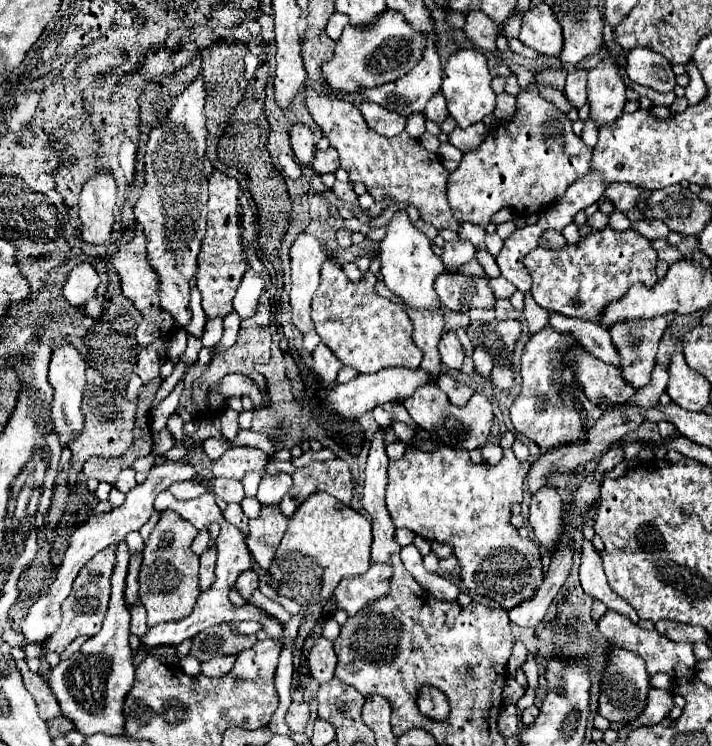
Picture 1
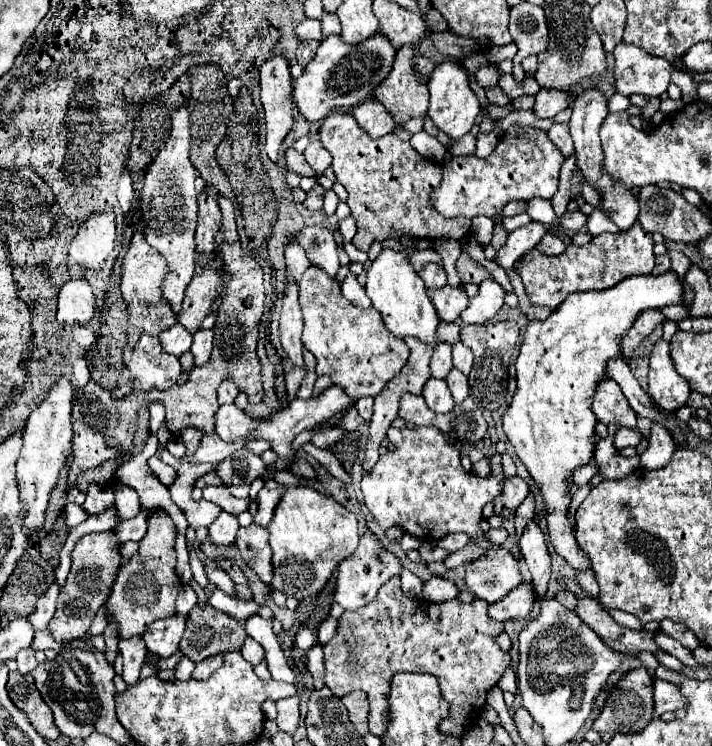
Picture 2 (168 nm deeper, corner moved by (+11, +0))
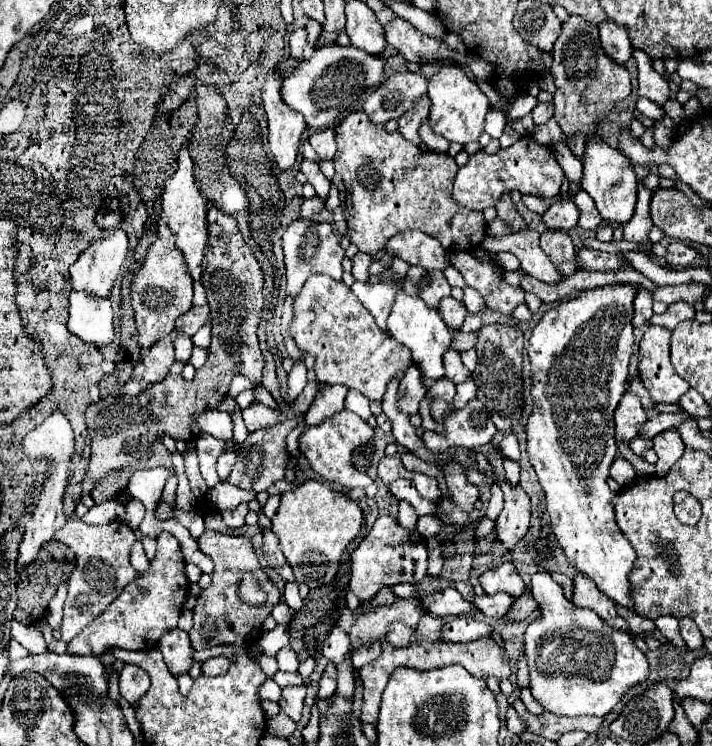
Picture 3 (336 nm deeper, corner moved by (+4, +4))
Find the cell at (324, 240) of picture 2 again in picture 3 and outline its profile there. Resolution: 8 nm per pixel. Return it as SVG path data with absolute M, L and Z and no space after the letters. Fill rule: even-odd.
M297 219L293 221L287 231L283 233L283 251L285 251L285 269L287 269L287 295L295 297L303 283L313 273L325 273L333 279L341 279L343 269L351 271L353 261L345 257L345 249L339 243L339 237L331 223L325 221L311 221L311 219ZM345 257L345 259L343 259ZM343 261L343 267L341 267Z

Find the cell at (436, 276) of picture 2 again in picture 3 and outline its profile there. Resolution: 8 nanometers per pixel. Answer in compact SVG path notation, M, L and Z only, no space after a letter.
M409 267L405 287L407 291L417 293L421 299L425 299L429 307L437 307L439 299L451 293L451 285L447 283L443 271L429 271L425 267Z

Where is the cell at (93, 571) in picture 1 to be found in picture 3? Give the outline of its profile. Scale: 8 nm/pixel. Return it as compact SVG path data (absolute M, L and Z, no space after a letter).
M69 519L69 523L61 527L53 539L71 547L77 559L75 569L71 571L71 577L67 581L69 595L65 601L65 617L61 623L61 641L69 643L97 615L105 611L105 607L123 591L123 587L131 579L135 579L137 571L129 563L129 551L135 543L135 533L121 519L115 519L107 525L87 525L81 519Z

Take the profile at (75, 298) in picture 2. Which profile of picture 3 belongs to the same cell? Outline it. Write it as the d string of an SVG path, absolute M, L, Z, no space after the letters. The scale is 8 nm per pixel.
M73 289L69 293L67 329L91 345L105 345L113 341L111 301Z

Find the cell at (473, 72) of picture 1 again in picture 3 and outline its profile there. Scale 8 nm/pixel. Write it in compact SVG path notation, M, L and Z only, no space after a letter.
M443 65L439 73L435 73L429 81L429 99L431 99L431 113L429 113L429 123L433 131L443 135L447 141L455 141L461 145L467 145L469 141L477 141L479 135L483 133L483 121L485 113L489 111L489 101L473 83L463 69L457 65Z

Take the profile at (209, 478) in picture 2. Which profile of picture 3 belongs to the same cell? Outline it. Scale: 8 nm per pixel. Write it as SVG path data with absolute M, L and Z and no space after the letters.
M225 451L219 455L217 459L217 473L223 481L227 481L227 475L231 473L231 467L235 465L235 453L233 451Z

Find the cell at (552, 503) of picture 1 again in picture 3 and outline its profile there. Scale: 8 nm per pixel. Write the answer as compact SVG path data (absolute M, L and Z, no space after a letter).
M549 573L533 575L531 595L539 603L539 615L529 623L525 631L525 659L529 667L531 693L545 711L565 717L605 717L615 707L615 703L619 703L619 699L629 691L631 685L647 679L647 659L635 647L633 637L625 631L609 627L591 609L575 607L569 599L565 599L561 587L551 579Z

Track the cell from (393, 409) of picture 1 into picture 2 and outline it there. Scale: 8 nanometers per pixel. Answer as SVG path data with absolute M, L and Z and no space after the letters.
M362 397L362 399L358 399L356 401L356 411L368 421L370 417L372 417L372 397Z

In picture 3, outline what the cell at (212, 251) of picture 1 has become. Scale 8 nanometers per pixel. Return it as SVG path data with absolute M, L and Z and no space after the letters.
M209 305L203 307L191 307L191 311L187 311L185 315L179 317L177 323L177 331L183 331L185 335L193 337L197 333L197 329L201 325L205 325L209 321Z

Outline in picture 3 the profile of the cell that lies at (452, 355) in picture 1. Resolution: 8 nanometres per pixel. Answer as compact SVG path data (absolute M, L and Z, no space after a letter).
M449 349L443 355L443 365L445 365L445 377L451 379L453 383L461 383L471 375L469 369L463 365L463 361L461 361L461 357L459 357L459 353L455 349Z

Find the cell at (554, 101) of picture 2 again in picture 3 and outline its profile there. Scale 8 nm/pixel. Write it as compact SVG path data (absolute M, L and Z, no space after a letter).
M537 103L537 107L531 111L531 115L533 115L535 123L545 123L553 117L553 111L555 111L553 103Z

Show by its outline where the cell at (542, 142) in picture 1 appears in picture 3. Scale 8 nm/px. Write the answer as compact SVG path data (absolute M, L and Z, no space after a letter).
M521 137L507 149L499 149L495 155L479 151L469 157L467 165L459 167L453 183L453 199L457 205L483 211L487 207L495 207L501 195L519 191L523 195L535 195L543 199L553 199L565 181L565 173L557 163L549 145L539 145L533 137Z

